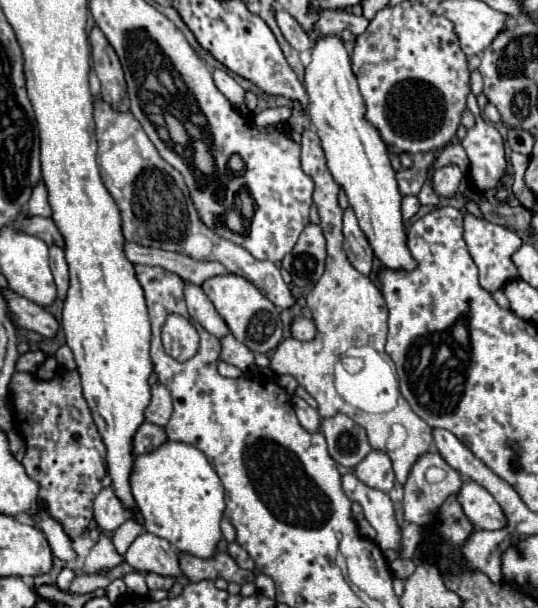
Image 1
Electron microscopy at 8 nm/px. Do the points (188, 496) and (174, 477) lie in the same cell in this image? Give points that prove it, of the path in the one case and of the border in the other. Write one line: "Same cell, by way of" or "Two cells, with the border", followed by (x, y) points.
Same cell, by way of (186, 485)

